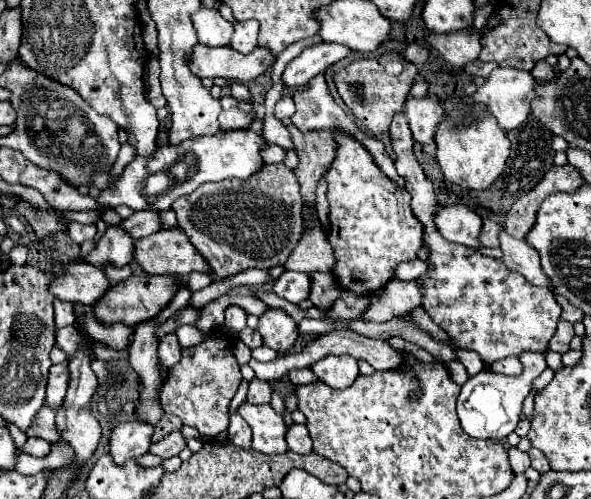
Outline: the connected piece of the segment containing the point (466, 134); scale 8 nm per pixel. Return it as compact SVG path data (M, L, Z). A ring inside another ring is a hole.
M445 115L445 121L439 125L437 131L439 131L435 133L437 163L447 181L463 189L483 191L505 169L509 157L509 139L495 119L481 119L481 123L473 123L473 127L461 127L461 131L453 131L449 127L449 117Z

